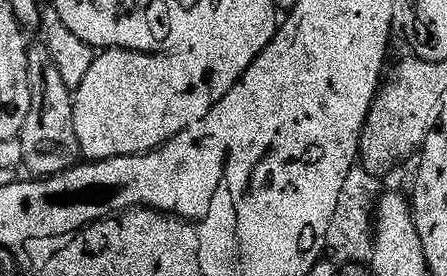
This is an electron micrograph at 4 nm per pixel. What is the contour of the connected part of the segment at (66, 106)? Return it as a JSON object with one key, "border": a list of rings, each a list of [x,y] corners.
{"border":[[[44,42],[33,43],[28,50],[28,81],[32,87],[30,114],[19,134],[22,148],[23,167],[29,168],[36,178],[62,176],[81,163],[78,134],[74,130],[73,89],[68,88],[58,72],[55,59],[51,57],[48,45]]]}

